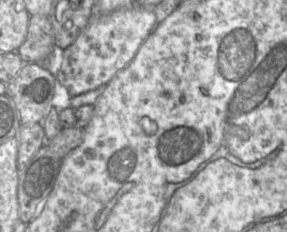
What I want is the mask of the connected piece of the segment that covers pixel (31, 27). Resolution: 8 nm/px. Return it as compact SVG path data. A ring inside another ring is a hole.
M30 16L26 39L17 50L20 58L25 63L42 62L58 50L62 49L55 46L54 31L48 16Z

